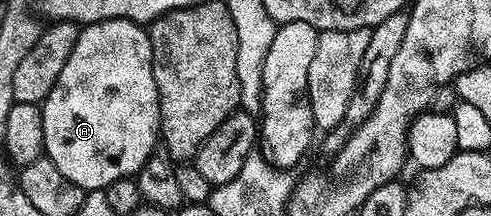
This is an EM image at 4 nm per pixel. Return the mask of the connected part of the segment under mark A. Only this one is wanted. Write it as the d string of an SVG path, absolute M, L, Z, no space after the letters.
M106 19L103 23L85 24L78 32L76 49L72 49L68 62L64 64L64 69L60 72L60 77L56 77L56 85L52 85L52 93L41 103L42 116L44 117L44 152L45 158L50 159L76 185L80 185L82 190L100 191L112 181L120 181L137 176L138 171L148 161L148 157L153 155L160 143L160 132L162 130L162 118L160 117L160 101L158 100L158 90L156 89L156 77L152 73L152 45L150 44L150 33L145 26L133 23L130 19Z

